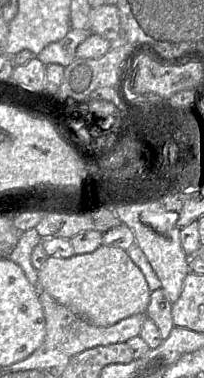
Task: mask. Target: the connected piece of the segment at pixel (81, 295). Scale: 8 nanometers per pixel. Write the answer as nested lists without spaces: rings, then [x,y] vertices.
[[[101,245],[91,253],[74,254],[69,258],[47,257],[38,271],[38,285],[56,302],[96,327],[110,327],[124,318],[144,314],[151,294],[143,273],[133,263],[127,252],[118,247],[105,245]]]

